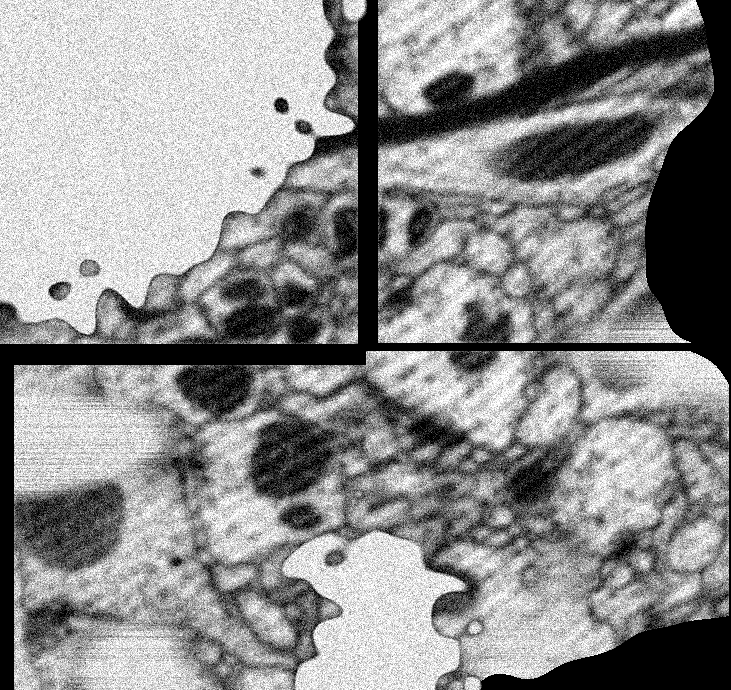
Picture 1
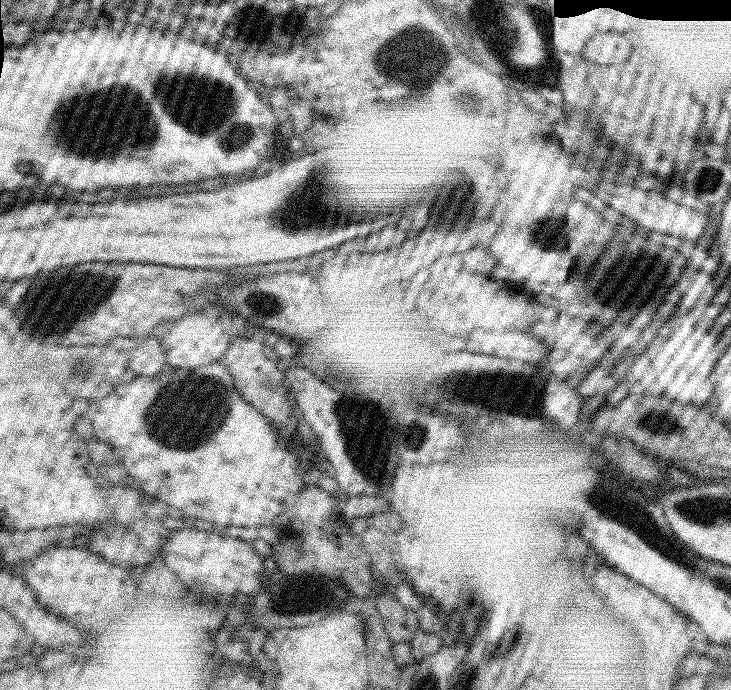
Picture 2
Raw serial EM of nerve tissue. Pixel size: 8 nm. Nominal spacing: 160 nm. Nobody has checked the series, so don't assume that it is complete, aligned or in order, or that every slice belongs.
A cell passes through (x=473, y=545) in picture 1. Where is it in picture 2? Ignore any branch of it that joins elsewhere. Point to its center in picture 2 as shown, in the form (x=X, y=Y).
(x=326, y=673)

